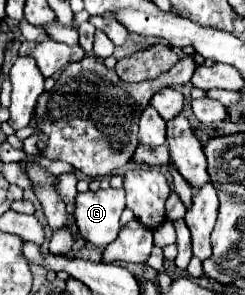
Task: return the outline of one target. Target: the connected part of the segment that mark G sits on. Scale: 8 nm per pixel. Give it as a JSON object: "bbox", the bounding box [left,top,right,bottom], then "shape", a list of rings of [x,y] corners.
{"bbox":[76,189,124,249],"shape":[[[98,189],[76,195],[76,227],[80,235],[92,245],[104,249],[110,245],[120,229],[120,215],[124,211],[124,189]]]}

